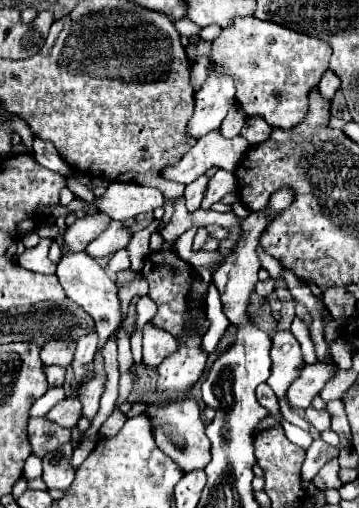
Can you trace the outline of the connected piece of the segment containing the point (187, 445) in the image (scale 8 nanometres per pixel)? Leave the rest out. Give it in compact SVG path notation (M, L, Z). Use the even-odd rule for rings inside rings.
M183 396L179 400L161 400L161 402L149 402L143 410L143 414L149 416L153 422L153 438L157 446L169 454L183 470L203 470L211 460L211 446L209 438L205 434L205 420L201 418L199 404L193 396Z

